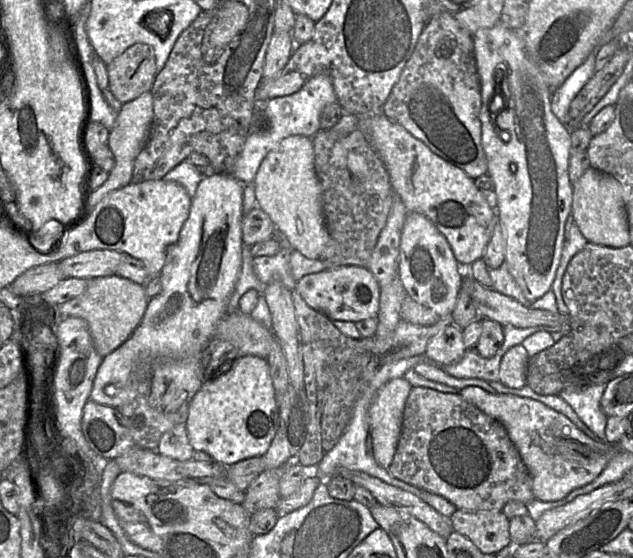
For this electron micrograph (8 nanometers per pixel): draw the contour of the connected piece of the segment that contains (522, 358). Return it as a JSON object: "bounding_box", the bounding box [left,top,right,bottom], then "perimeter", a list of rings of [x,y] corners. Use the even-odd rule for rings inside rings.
{"bounding_box":[500,344,530,388],"perimeter":[[[522,344],[506,351],[500,363],[500,381],[511,388],[522,388],[527,384],[526,372],[530,356]]]}

